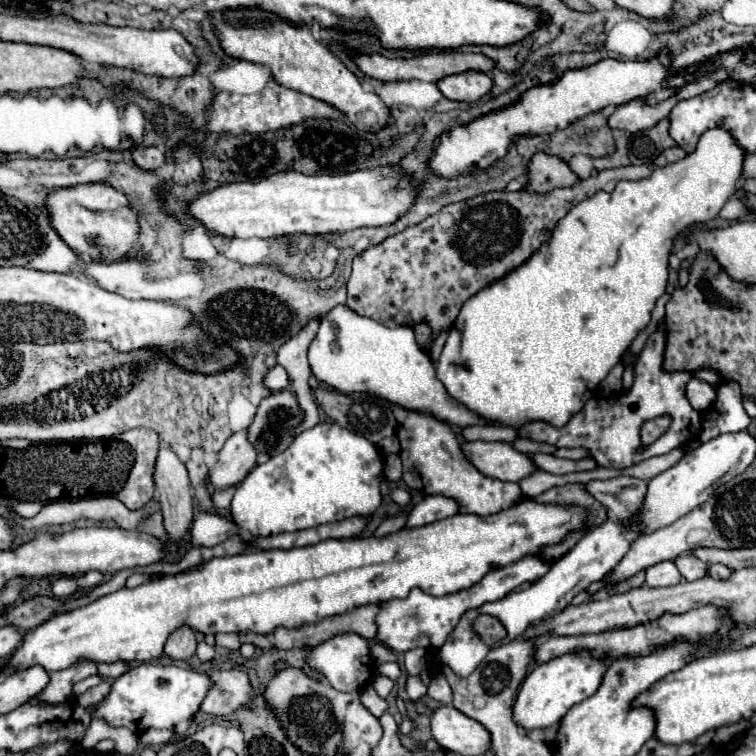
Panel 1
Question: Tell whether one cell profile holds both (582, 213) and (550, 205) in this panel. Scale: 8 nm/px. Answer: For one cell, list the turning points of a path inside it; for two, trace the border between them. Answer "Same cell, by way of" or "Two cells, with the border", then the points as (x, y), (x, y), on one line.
Two cells, with the border (552, 234), (556, 225), (567, 216), (573, 209), (573, 206), (600, 192)

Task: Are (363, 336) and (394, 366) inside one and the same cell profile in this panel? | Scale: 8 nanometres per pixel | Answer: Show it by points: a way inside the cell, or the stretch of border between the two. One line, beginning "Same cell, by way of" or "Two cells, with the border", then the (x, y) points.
Same cell, by way of (375, 357)

